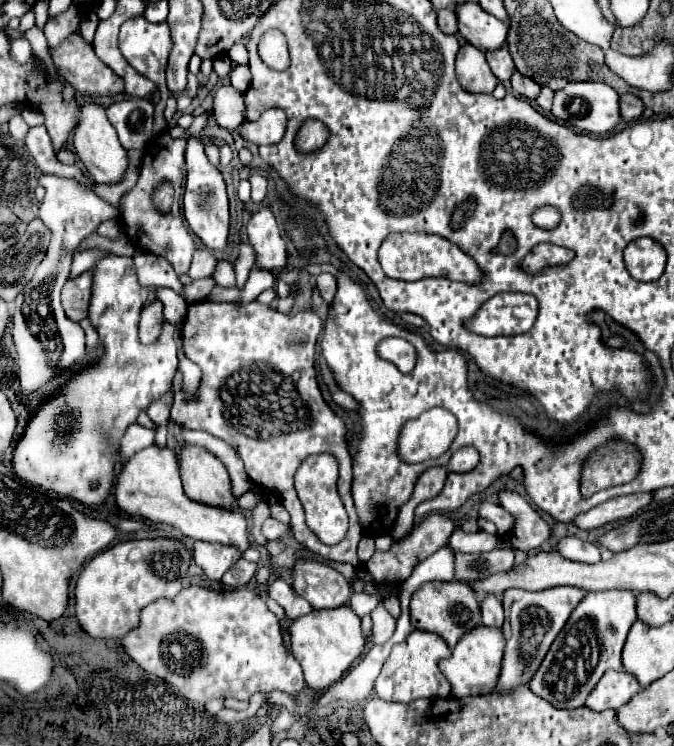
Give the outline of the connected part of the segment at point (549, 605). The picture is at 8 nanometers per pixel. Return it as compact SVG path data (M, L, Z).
M551 587L545 591L525 591L525 589L509 589L503 593L503 603L505 603L505 613L509 621L511 633L505 633L505 653L503 653L503 663L501 663L501 673L495 689L491 693L495 695L507 695L515 691L521 685L529 685L533 679L535 671L539 669L541 661L545 659L551 643L567 623L573 607L579 603L581 595L585 591L577 587Z

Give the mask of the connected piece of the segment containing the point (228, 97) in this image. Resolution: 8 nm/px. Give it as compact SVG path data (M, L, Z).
M223 84L216 91L212 108L215 109L215 119L221 127L233 131L245 119L245 104L243 93L232 85Z

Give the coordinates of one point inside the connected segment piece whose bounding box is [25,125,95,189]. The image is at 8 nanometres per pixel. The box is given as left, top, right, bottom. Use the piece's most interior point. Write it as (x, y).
(38, 142)

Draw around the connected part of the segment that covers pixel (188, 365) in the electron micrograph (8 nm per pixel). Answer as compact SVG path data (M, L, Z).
M179 353L179 369L183 373L183 387L181 387L181 391L185 393L187 399L193 399L195 391L199 387L199 381L201 381L201 369L195 363L191 363L183 353Z

